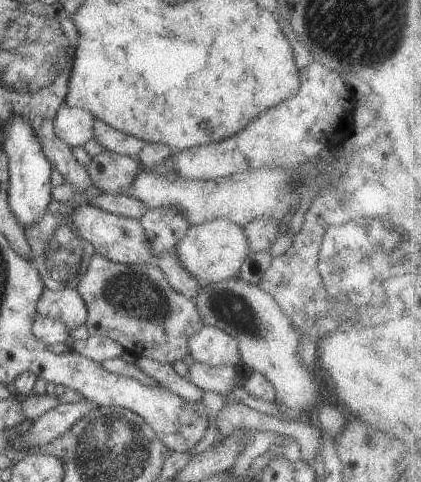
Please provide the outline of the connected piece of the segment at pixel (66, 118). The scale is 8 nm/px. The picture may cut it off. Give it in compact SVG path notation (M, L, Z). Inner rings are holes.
M62 103L53 120L53 133L68 146L81 147L92 136L95 118L83 108Z

